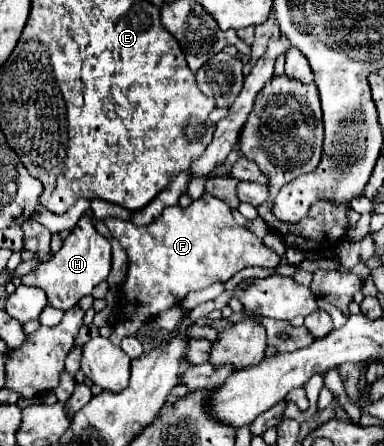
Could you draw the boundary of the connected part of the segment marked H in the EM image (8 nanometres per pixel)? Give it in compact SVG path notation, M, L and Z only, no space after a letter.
M82 217L72 233L64 239L58 253L54 253L48 261L40 263L36 269L32 269L28 275L22 277L24 285L40 287L48 295L48 303L52 307L58 307L62 311L72 309L84 295L90 295L92 289L102 283L110 273L110 241L102 237L96 229L90 217Z

